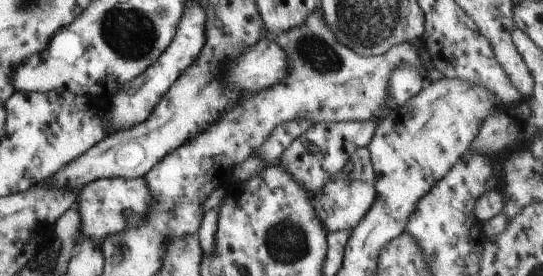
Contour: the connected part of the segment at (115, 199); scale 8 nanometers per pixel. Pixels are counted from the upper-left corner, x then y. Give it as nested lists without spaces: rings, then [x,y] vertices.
[[[100,178],[98,181],[92,181],[82,186],[82,189],[76,193],[76,209],[80,218],[80,235],[86,239],[92,239],[96,247],[108,235],[116,235],[124,229],[124,217],[122,211],[130,209],[137,214],[144,214],[149,210],[148,201],[152,202],[153,197],[146,189],[145,181],[142,178],[122,179],[122,178]]]

